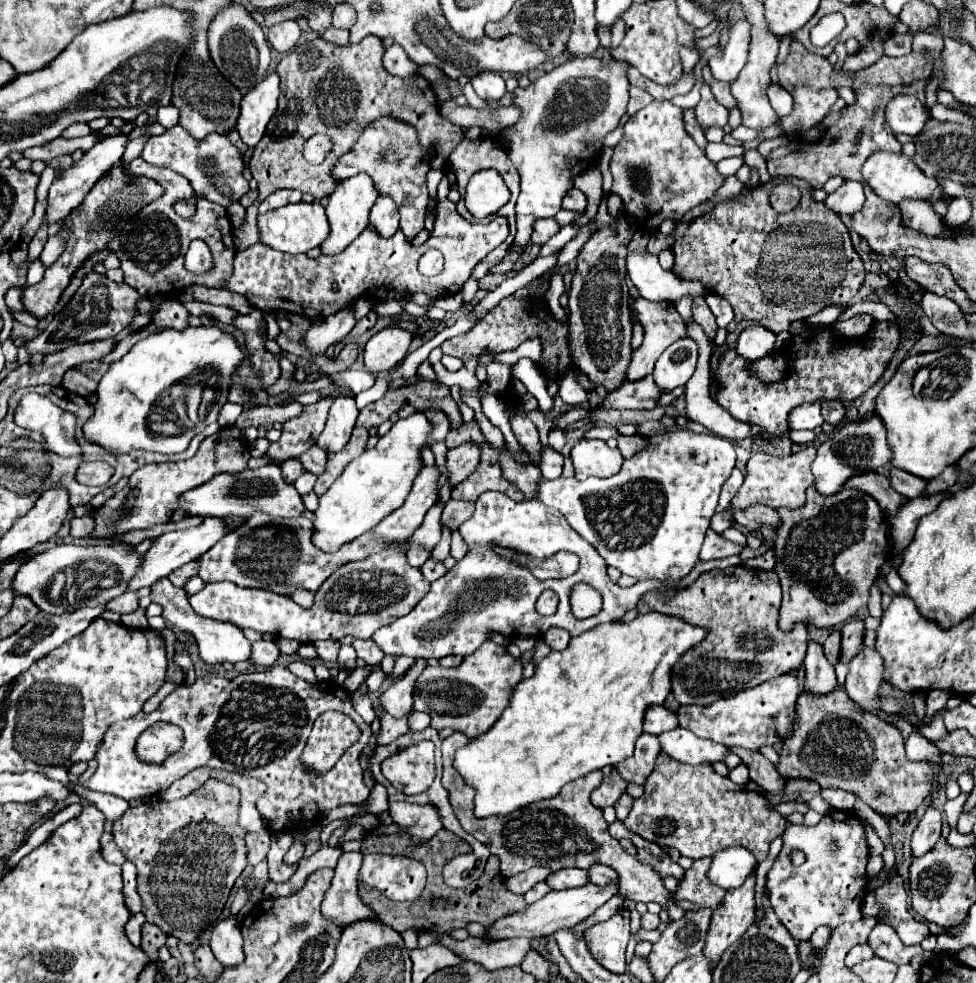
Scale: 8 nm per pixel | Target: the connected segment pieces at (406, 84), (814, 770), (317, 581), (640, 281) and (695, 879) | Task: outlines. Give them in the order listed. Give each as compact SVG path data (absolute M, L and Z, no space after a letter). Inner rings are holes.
M370 35L356 45L334 45L322 39L306 41L290 51L276 67L280 75L280 103L278 113L272 117L262 141L254 147L250 157L250 171L258 181L258 199L246 209L246 219L240 230L233 231L234 246L243 251L259 241L257 227L260 203L278 189L298 189L302 193L312 193L316 201L326 199L338 181L330 175L330 167L340 155L348 153L358 141L360 133L368 123L382 115L392 115L400 121L414 125L420 133L420 141L426 149L450 155L456 145L464 139L464 129L444 119L438 111L438 99L432 85L420 77L396 77L388 73L382 65L384 45L382 39ZM292 99L296 109L292 109ZM324 133L332 139L332 149L324 163L306 163L302 151L304 143L312 137Z
M840 685L826 695L812 695L802 691L798 697L798 729L794 729L794 733L784 741L784 751L780 755L780 763L776 765L778 773L782 773L786 779L806 777L818 781L822 787L856 793L882 815L894 817L902 811L916 811L932 789L932 767L926 761L912 763L904 757L904 739L894 725L882 721L876 715L872 715L870 723L864 723L866 717L868 713L864 713L864 709L858 707Z
M254 515L244 521L230 537L224 537L210 551L196 559L200 577L206 583L212 581L232 581L238 587L256 587L270 589L282 595L290 595L294 589L304 587L308 591L316 591L338 567L350 561L362 561L388 549L392 543L384 543L374 539L374 533L368 531L358 539L342 545L336 553L326 553L312 543L312 529L294 527L286 529L284 521L274 521L270 517Z
M648 249L630 251L626 257L626 269L628 269L630 281L640 291L640 297L644 297L648 301L676 301L684 295L692 295L692 297L706 295L706 287L700 281L690 281L690 279L682 279L682 277L678 279L672 271L664 271L658 263L658 255L652 255Z
M696 859L690 869L686 869L684 877L678 881L676 889L672 891L674 905L682 909L700 909L712 907L722 901L718 885L712 885L706 877L706 869L710 867L710 859Z

